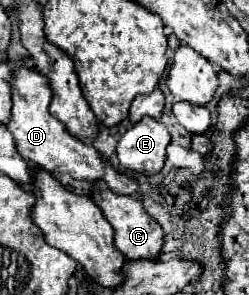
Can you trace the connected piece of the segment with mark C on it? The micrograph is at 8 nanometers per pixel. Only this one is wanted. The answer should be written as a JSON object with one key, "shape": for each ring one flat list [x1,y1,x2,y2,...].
{"shape":[[92,192,92,200,100,206,106,220,114,226,114,242,116,248,128,258,128,260,140,260,140,258,158,258,158,252,162,248,162,226,144,210,142,200,134,196,120,196,116,192,108,192,108,198,102,198,100,192]]}

